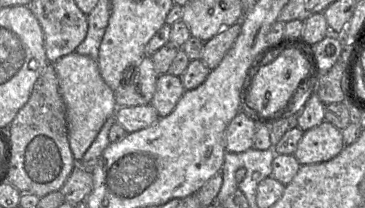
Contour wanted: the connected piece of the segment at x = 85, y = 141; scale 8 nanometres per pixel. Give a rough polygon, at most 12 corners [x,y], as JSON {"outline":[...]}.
{"outline":[[72,52],[53,63],[68,140],[81,161],[115,115],[97,62]]}

